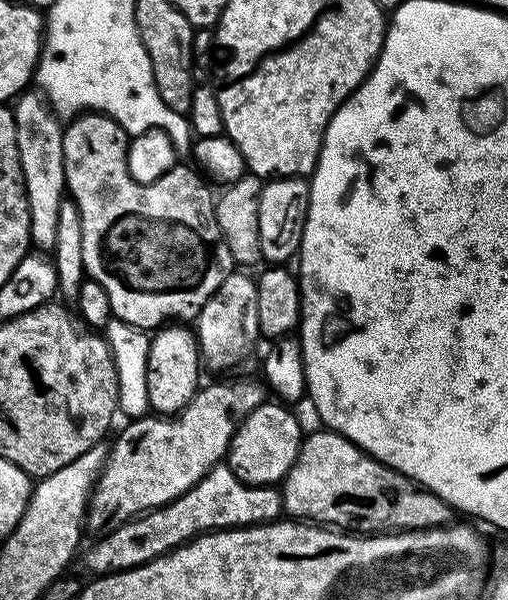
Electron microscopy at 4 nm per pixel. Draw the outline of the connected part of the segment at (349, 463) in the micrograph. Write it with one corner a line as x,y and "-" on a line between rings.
318,429
306,436
299,445
299,452
281,484
281,507
288,516
299,521
310,521
315,525
334,525
339,529
354,529
359,533
402,533
439,529
453,515
452,508
441,497
397,473
392,467
378,463
356,443
350,443
344,435
335,431

